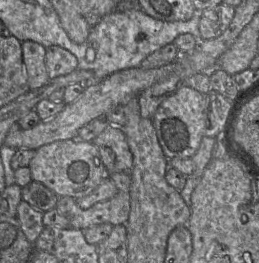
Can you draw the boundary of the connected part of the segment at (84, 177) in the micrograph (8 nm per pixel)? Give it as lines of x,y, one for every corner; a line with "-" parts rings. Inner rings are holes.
67,139
43,145
35,150
28,168
31,178
53,191
58,197
82,198
92,193
106,177
107,170
96,146
90,141

